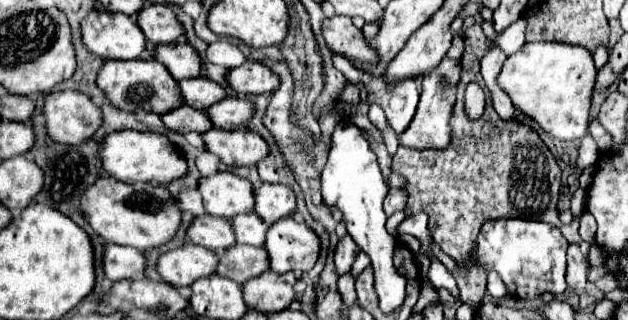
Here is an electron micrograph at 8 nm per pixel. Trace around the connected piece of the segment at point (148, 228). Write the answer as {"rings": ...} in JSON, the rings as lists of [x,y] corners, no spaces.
{"rings":[[[106,175],[98,177],[96,183],[84,191],[80,211],[90,227],[106,239],[106,243],[128,245],[140,251],[168,243],[180,227],[180,209],[164,187],[152,187],[150,183],[128,185]]]}

